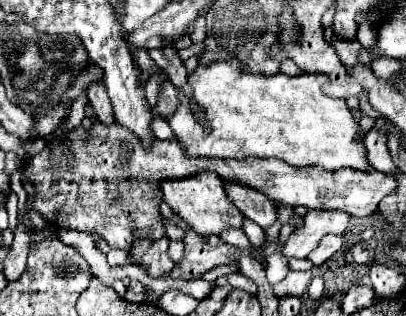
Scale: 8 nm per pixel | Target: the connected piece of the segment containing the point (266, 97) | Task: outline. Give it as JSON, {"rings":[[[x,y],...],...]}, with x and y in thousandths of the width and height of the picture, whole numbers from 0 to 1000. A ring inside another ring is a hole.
{"rings":[[[589,196],[490,203],[461,241],[470,304],[436,278],[441,335],[411,380],[436,449],[466,494],[534,500],[687,500],[727,532],[796,525],[800,538],[869,532],[909,538],[894,449],[874,449],[884,392],[850,316],[810,310],[791,291],[800,234],[618,234],[599,228]],[[470,329],[500,348],[510,392],[480,380]]]}

